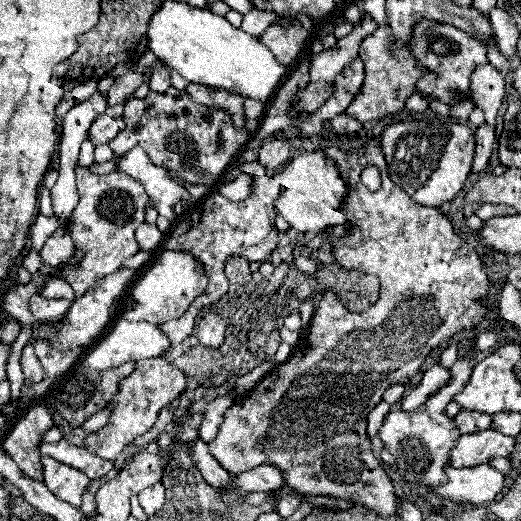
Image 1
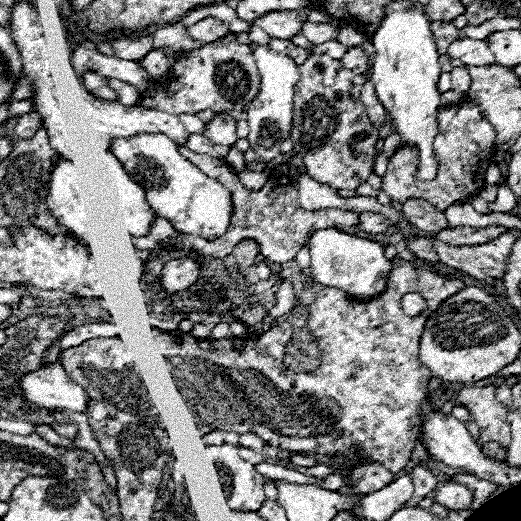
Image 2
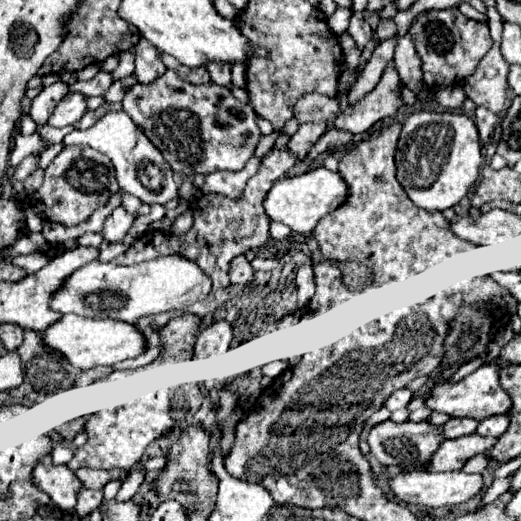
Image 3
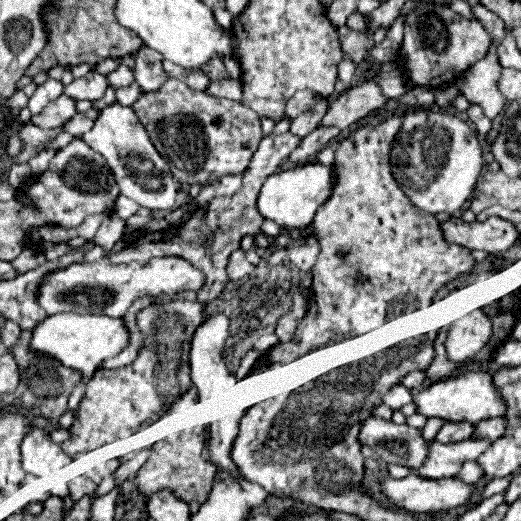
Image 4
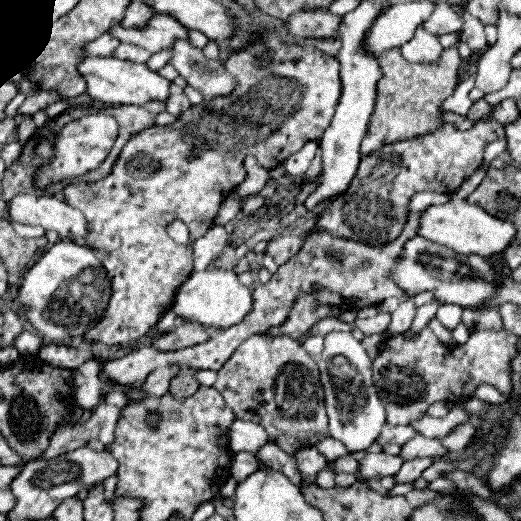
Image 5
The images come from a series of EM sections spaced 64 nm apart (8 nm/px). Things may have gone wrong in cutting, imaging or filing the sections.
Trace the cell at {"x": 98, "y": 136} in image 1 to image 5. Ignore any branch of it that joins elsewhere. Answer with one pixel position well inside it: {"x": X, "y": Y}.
{"x": 419, "y": 445}

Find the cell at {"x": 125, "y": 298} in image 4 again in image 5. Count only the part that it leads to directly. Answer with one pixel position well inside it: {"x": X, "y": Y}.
{"x": 466, "y": 280}

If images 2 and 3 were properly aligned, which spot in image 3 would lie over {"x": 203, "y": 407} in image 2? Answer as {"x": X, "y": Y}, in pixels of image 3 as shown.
{"x": 342, "y": 422}

